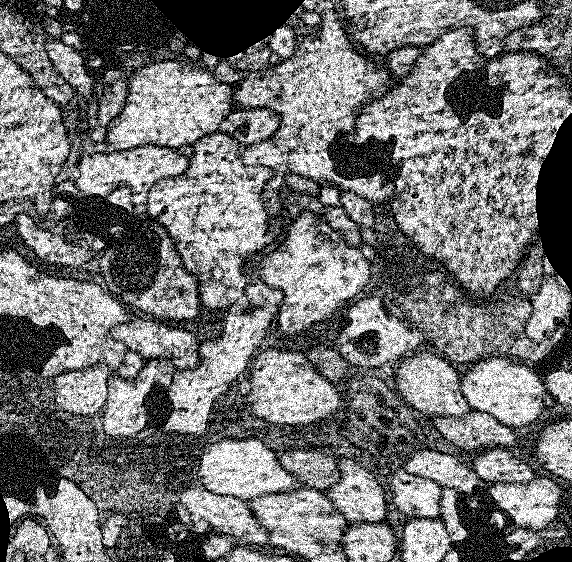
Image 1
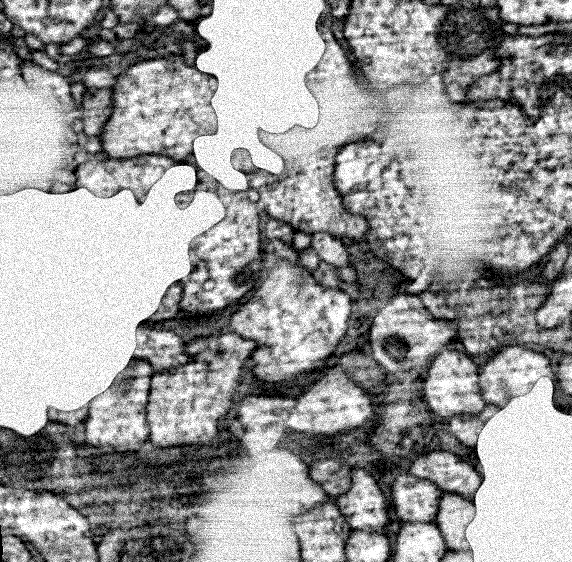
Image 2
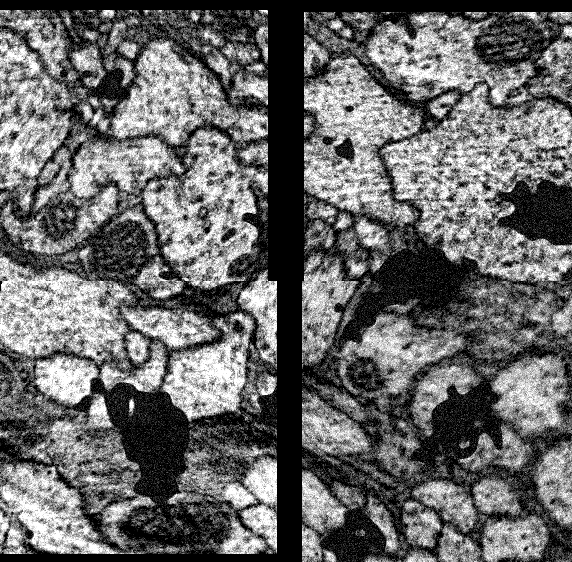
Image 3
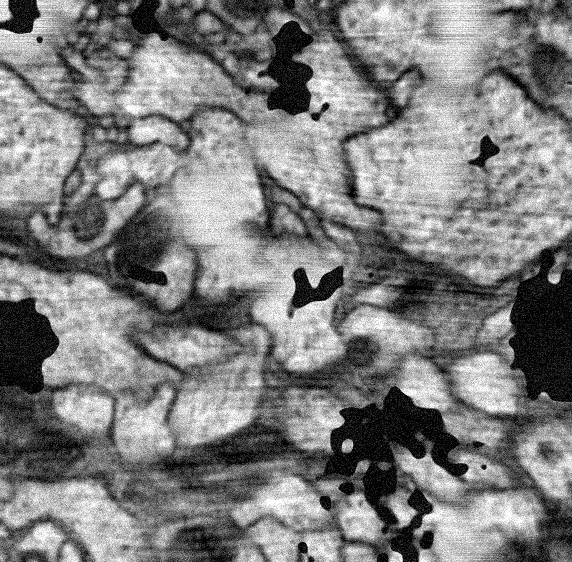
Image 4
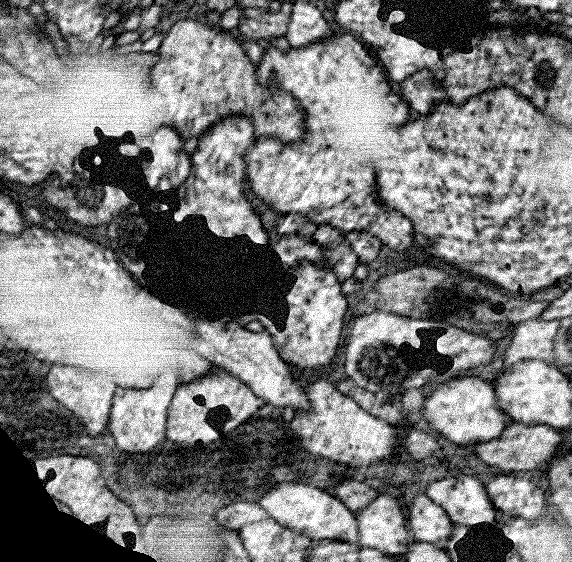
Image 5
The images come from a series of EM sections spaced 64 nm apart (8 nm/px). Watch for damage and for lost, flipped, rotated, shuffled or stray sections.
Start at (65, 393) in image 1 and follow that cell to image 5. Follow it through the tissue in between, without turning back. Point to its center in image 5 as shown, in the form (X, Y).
(89, 395)

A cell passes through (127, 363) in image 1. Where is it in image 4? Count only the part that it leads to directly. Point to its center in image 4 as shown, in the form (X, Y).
(151, 372)

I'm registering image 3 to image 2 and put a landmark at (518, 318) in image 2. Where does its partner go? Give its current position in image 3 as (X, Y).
(535, 320)

